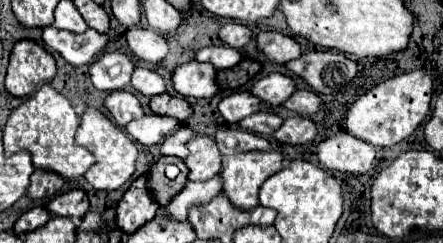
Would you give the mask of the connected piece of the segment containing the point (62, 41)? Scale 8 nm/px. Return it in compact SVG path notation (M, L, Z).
M47 26L43 28L43 42L51 50L57 50L71 66L87 66L105 50L109 34L95 32L93 28L85 30L83 34L75 34Z

